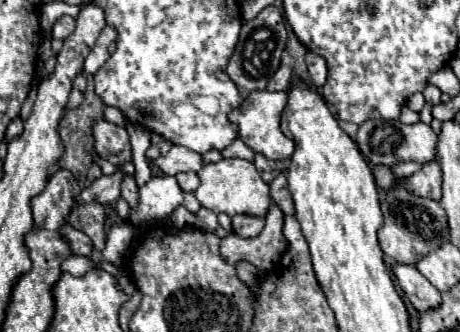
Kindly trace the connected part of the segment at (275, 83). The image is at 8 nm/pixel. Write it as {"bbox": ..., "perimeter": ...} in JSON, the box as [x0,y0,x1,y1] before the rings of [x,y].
{"bbox":[268,64,292,90],"perimeter":[[[280,64],[276,74],[270,78],[268,90],[288,90],[290,82],[292,82],[292,68],[288,68],[286,64]]]}

